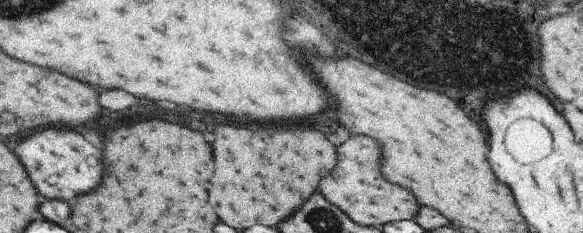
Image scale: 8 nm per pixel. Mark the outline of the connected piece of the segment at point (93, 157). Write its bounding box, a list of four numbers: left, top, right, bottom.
[16,129,102,201]

